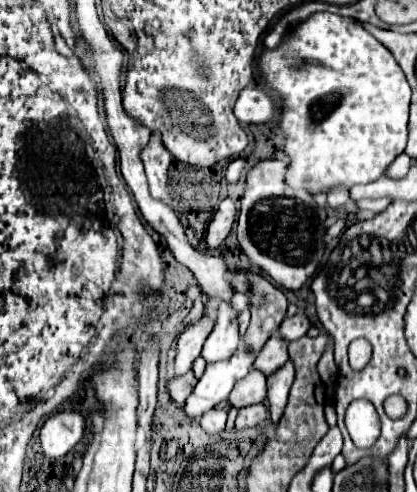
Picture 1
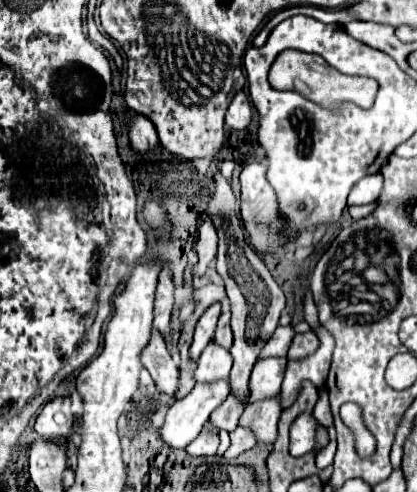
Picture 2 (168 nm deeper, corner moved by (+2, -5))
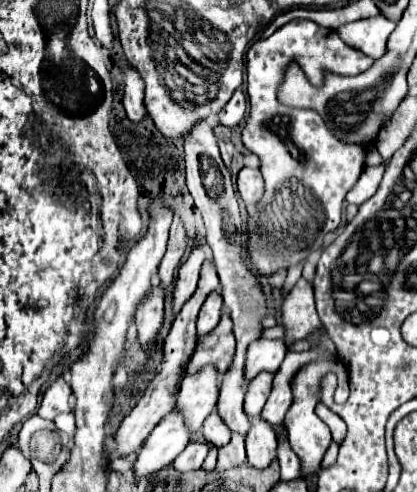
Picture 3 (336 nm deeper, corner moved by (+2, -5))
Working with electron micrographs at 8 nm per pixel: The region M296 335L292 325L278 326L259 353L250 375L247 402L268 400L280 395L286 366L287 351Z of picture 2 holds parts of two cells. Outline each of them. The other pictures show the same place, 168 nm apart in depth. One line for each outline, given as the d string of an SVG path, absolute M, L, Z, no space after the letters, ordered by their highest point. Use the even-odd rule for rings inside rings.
M291 324L285 327L278 326L272 337L269 338L269 341L261 349L258 360L271 357L287 358L287 351L291 346L294 335L296 335L296 332Z
M288 358L257 360L250 375L247 402L268 400L280 395Z

